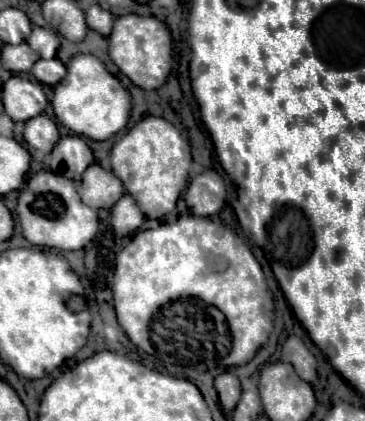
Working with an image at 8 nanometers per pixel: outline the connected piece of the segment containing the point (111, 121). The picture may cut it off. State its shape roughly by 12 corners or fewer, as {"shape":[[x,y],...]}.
{"shape":[[80,54],[54,88],[56,118],[108,140],[128,124],[130,92]]}

